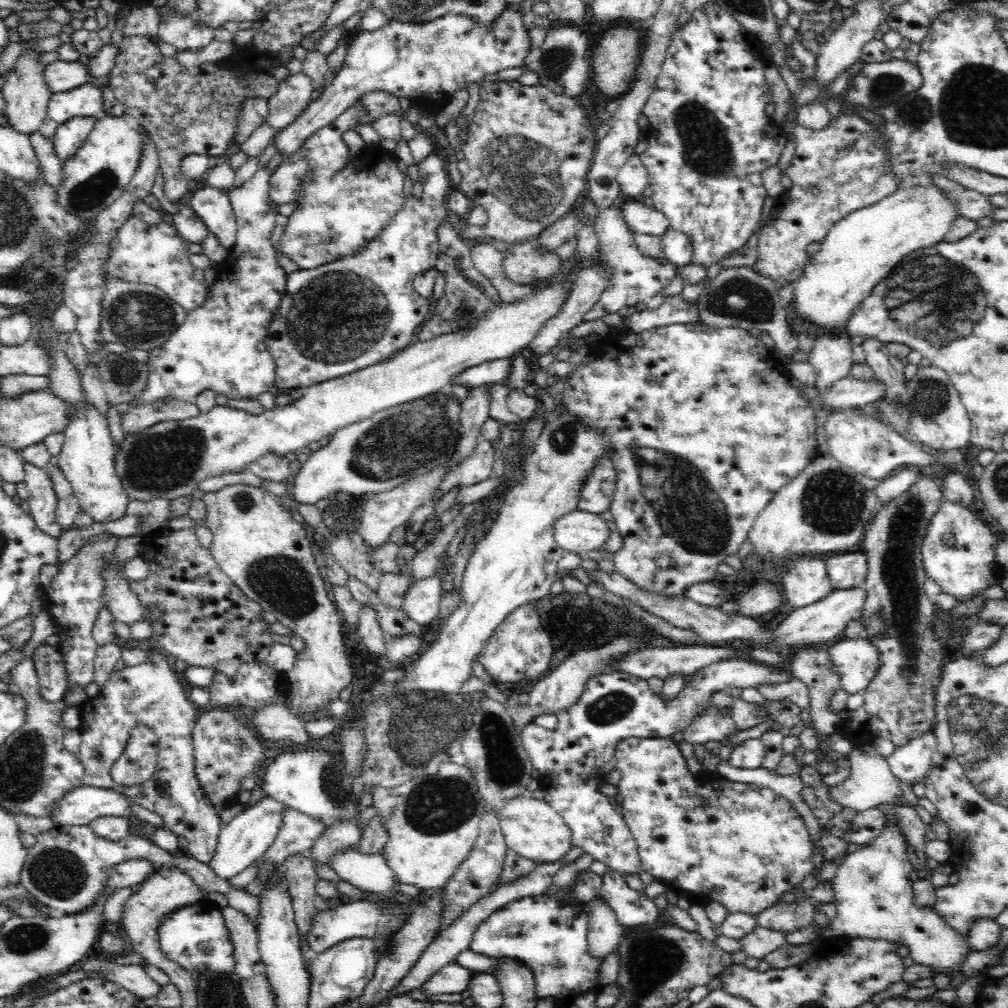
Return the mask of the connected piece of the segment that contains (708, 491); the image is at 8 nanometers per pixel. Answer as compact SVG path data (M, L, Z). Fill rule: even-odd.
M700 323L671 324L654 328L632 336L607 335L607 341L593 348L594 360L587 366L572 370L565 381L570 384L564 392L562 405L581 420L588 428L601 428L609 434L611 444L606 450L606 457L613 463L617 481L610 514L616 524L616 531L622 537L622 547L611 559L614 571L630 579L638 589L654 594L674 598L685 596L687 590L696 583L711 582L716 578L716 568L724 558L737 554L742 542L746 540L755 518L770 498L809 466L817 450L816 413L810 401L790 384L790 376L775 360L772 351L759 340L748 335L740 328L707 328Z

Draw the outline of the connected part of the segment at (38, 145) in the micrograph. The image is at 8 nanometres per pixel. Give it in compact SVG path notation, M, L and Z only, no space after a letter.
M34 132L29 134L29 141L33 146L36 158L39 160L46 184L49 184L52 188L60 186L60 180L62 180L62 173L60 173L62 160L58 158L54 150L53 137L48 138L40 132Z

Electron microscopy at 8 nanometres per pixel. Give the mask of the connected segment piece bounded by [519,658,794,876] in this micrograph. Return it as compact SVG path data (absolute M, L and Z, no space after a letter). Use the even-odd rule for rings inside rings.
M744 658L742 660L721 660L715 662L714 664L710 664L710 666L705 666L698 670L697 673L693 675L689 675L689 683L679 692L679 695L676 698L673 698L670 702L664 701L660 695L654 694L654 692L650 691L648 684L645 680L640 678L636 678L627 672L622 671L612 671L608 673L604 673L598 675L597 677L592 677L589 681L585 682L585 689L582 693L582 696L574 703L574 706L571 706L568 710L560 711L557 714L558 726L556 730L551 732L546 732L541 726L538 726L534 721L528 722L522 730L520 730L520 738L523 742L523 747L525 751L528 753L528 756L531 758L531 763L535 768L535 776L539 780L539 786L544 792L546 792L545 802L549 804L549 806L563 819L566 824L566 827L571 831L571 844L572 847L576 847L576 849L582 849L583 854L590 855L594 861L600 861L604 863L606 867L608 867L609 871L616 872L620 875L622 874L632 874L633 876L638 876L640 872L642 872L640 857L637 852L637 845L635 839L632 837L628 826L626 825L626 821L623 820L623 817L620 814L620 811L614 804L609 802L609 798L600 793L598 788L605 782L606 774L610 772L610 770L614 770L616 766L615 759L615 750L620 741L629 739L629 738L668 738L668 736L672 736L674 732L678 732L678 730L683 730L690 724L690 720L694 718L694 714L698 712L698 710L702 710L704 708L704 702L708 702L710 700L710 694L712 692L718 692L718 690L730 690L734 688L759 688L760 686L774 686L776 684L782 684L782 682L790 682L794 679L794 676L790 671L785 670L781 667L776 667L772 665L764 665L764 663L756 662L754 664L750 664L750 662L744 662Z

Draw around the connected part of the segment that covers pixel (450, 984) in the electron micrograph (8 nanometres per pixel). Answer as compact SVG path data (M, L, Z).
M448 963L440 967L440 970L432 972L420 984L416 991L421 998L454 998L455 995L466 989L466 984L472 976L472 971L456 963Z

